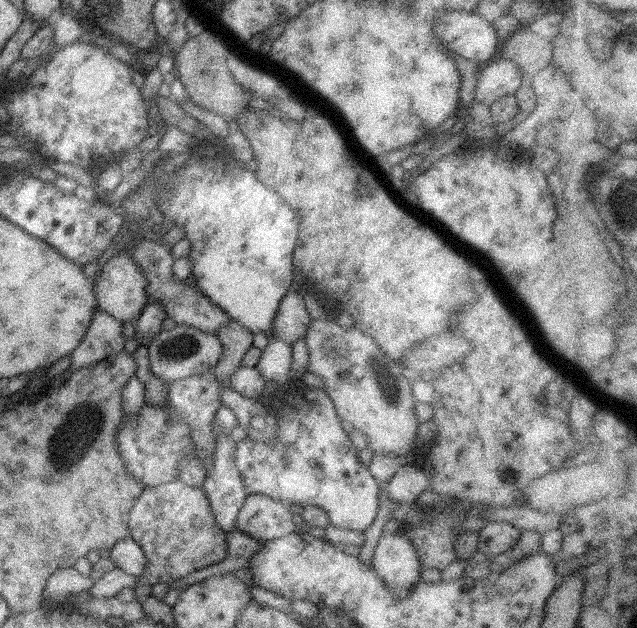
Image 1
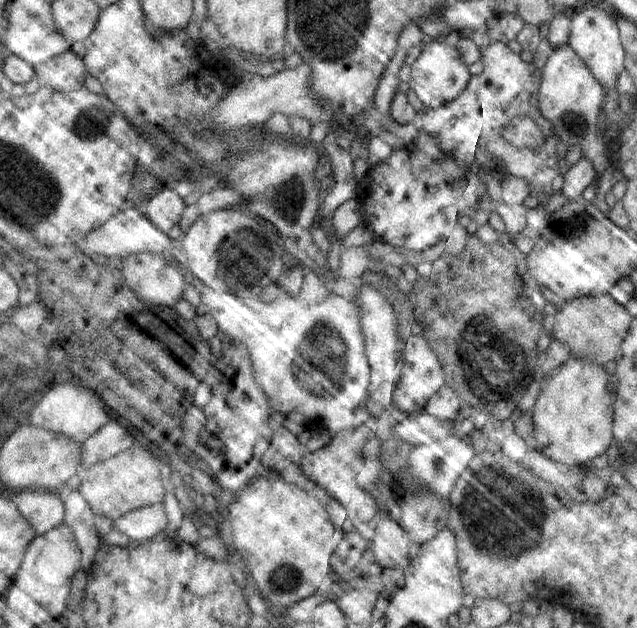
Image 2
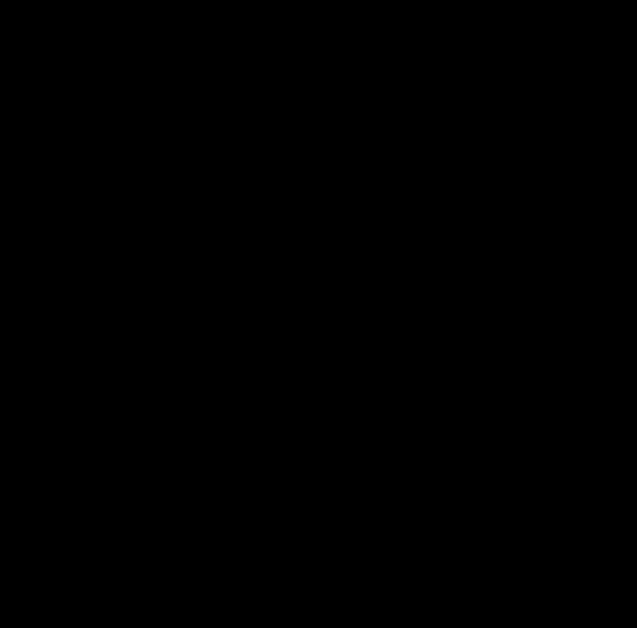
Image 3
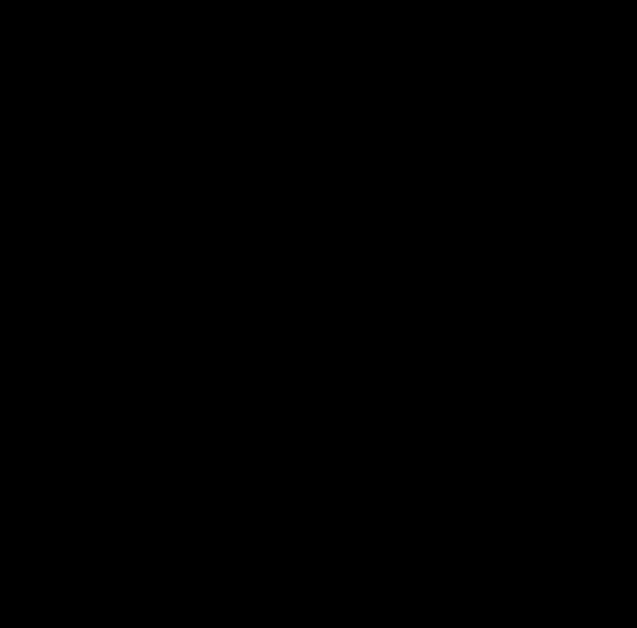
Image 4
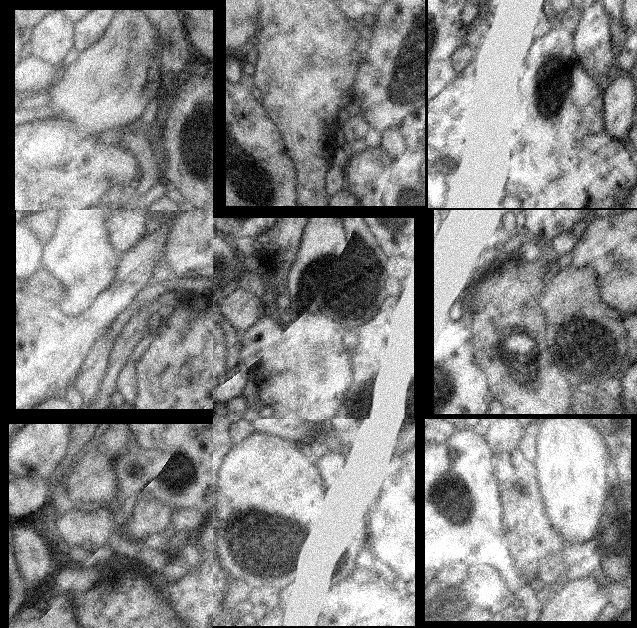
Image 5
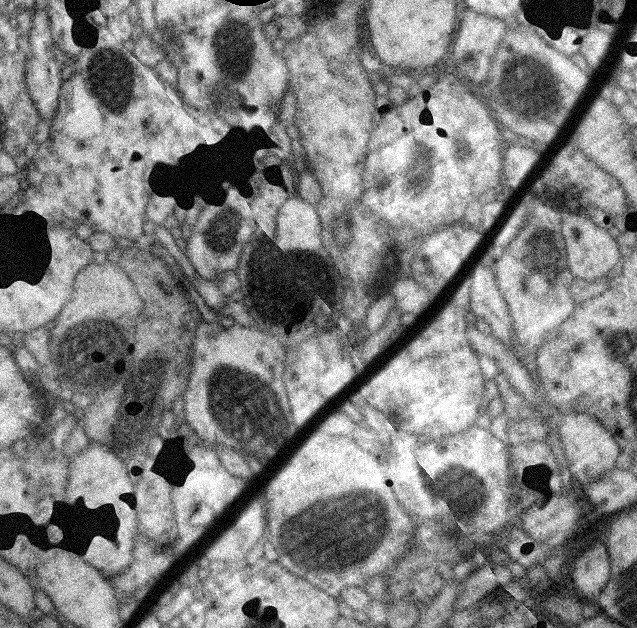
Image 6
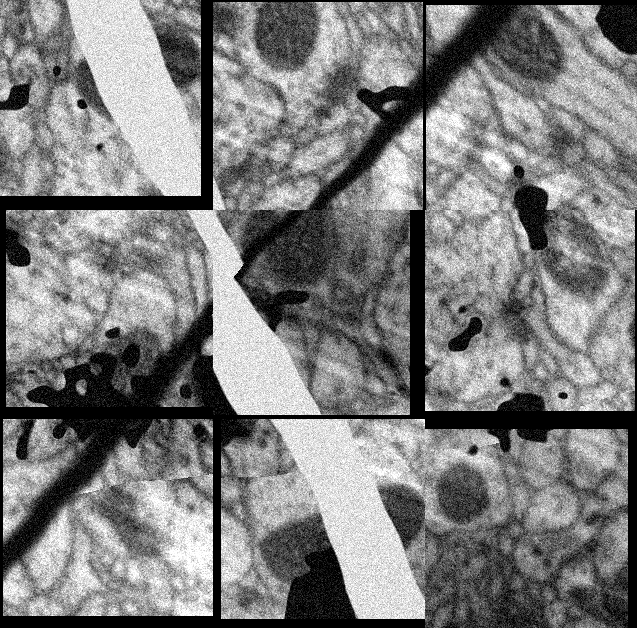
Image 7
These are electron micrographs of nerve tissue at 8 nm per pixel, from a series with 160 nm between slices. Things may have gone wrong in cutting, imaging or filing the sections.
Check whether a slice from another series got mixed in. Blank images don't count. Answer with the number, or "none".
1

